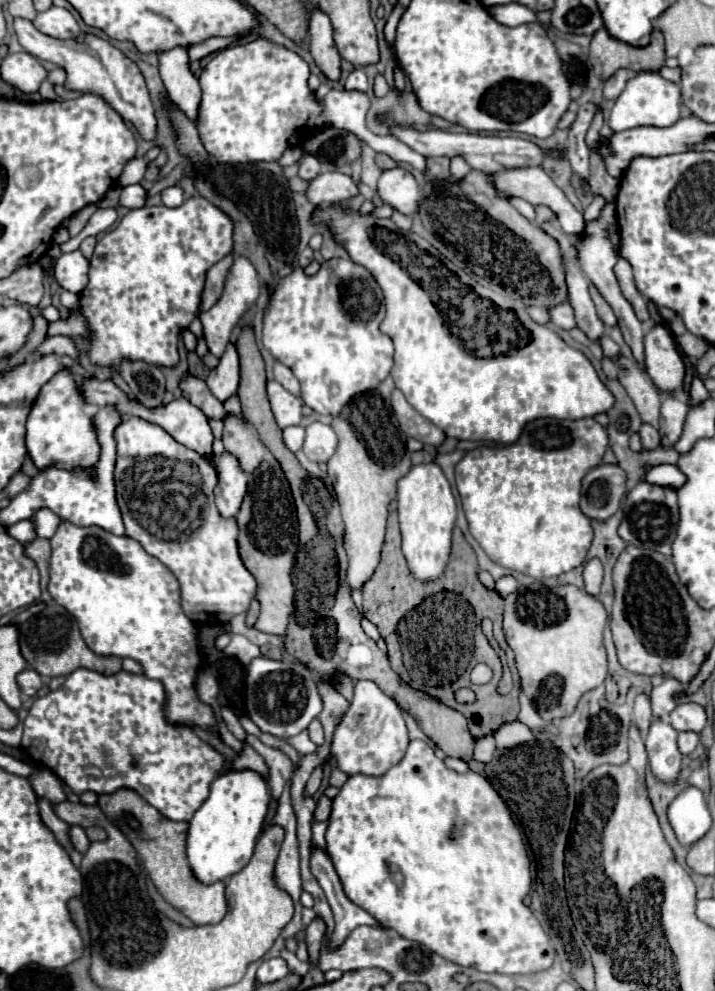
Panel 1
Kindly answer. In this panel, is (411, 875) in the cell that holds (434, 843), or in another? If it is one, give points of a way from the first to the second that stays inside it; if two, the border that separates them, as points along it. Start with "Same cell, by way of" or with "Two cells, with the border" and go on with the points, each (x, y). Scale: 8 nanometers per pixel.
Same cell, by way of (420, 874)

